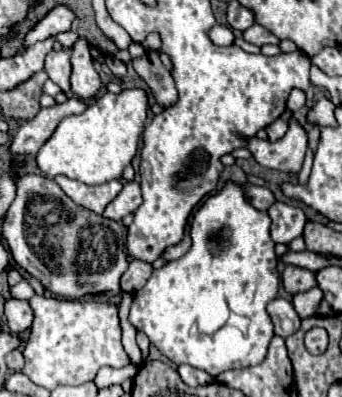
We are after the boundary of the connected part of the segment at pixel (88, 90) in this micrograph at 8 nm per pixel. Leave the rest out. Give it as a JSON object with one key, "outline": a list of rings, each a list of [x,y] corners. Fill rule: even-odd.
{"outline":[[[79,38],[79,42],[71,48],[71,64],[73,64],[73,74],[71,74],[71,90],[81,98],[81,100],[91,100],[103,86],[99,72],[95,70],[95,64],[89,56],[89,44],[87,40]]]}

